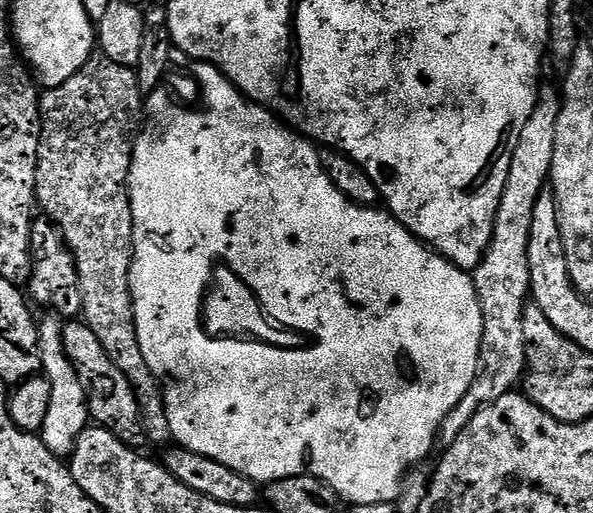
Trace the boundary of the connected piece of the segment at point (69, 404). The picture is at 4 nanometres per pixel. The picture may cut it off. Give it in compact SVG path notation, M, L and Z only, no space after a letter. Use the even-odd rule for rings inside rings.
M46 316L50 317L44 318L43 321L41 318L38 325L38 346L42 356L42 373L48 379L48 383L52 383L52 399L48 402L48 416L44 418L44 427L40 436L48 447L48 451L52 451L55 457L59 459L66 459L74 452L76 439L91 424L90 408L86 402L86 384L82 382L82 376L78 374L78 368L71 363L70 356L64 351L64 343L62 342L63 322L57 316Z

